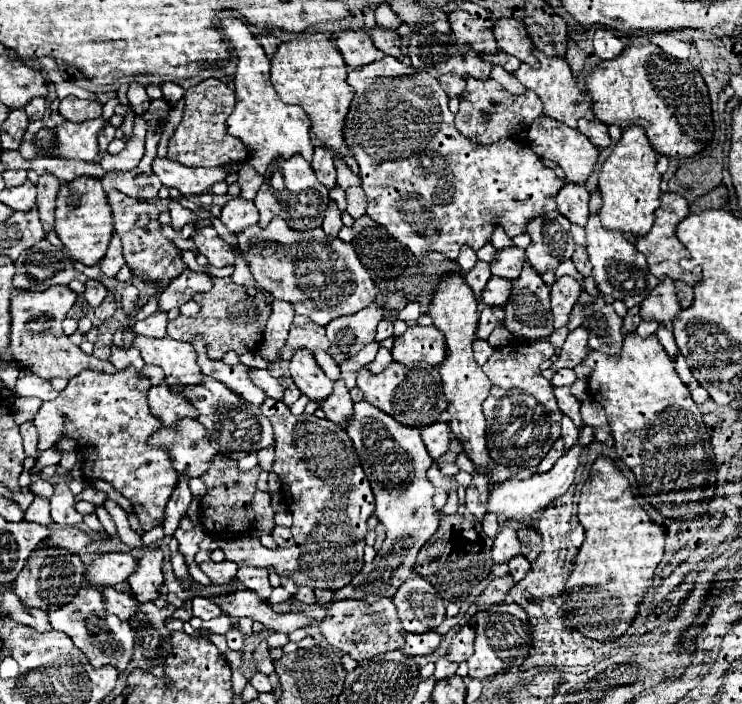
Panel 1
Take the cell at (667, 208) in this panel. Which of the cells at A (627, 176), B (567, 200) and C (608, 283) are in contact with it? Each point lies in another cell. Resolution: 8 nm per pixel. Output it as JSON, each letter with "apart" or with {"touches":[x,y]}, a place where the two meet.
{"A":{"touches":[654,217]},"B":"apart","C":{"touches":[647,262]}}

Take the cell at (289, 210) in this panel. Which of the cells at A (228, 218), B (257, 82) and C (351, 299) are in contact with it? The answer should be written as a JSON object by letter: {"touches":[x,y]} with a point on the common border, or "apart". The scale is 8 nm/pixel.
{"A":{"touches":[258,211]},"B":{"touches":[289,158]},"C":{"touches":[286,224]}}

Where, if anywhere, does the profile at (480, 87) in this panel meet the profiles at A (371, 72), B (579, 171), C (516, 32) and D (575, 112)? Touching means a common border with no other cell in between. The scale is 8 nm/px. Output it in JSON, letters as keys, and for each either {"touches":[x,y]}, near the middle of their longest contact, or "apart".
{"A":{"touches":[473,141]},"B":{"touches":[532,123]},"C":"apart","D":{"touches":[538,98]}}

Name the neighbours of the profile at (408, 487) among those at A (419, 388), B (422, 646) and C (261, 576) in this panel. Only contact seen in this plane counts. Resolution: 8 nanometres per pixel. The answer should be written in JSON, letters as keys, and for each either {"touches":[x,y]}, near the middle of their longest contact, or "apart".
{"A":{"touches":[390,415]},"B":"apart","C":"apart"}

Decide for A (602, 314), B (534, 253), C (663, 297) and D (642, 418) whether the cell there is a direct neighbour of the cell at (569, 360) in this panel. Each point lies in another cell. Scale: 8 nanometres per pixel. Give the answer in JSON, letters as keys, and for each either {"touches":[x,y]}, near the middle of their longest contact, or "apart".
{"A":{"touches":[587,333]},"B":"apart","C":"apart","D":{"touches":[586,356]}}

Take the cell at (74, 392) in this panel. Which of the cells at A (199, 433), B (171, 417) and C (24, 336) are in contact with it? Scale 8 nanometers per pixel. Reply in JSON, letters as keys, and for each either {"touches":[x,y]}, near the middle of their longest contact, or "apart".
{"A":{"touches":[163,450]},"B":{"touches":[149,406]},"C":{"touches":[94,370]}}

